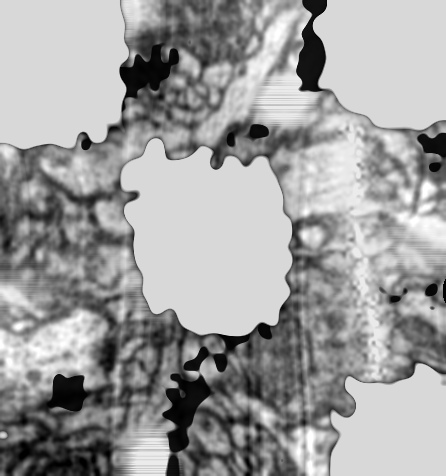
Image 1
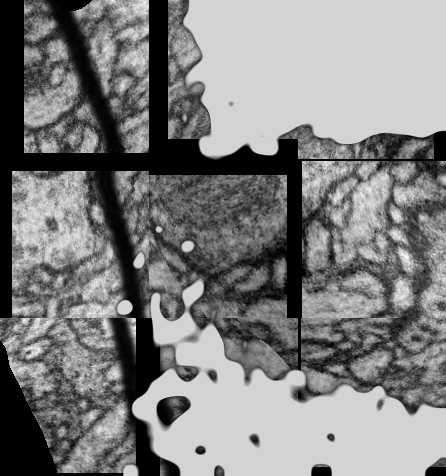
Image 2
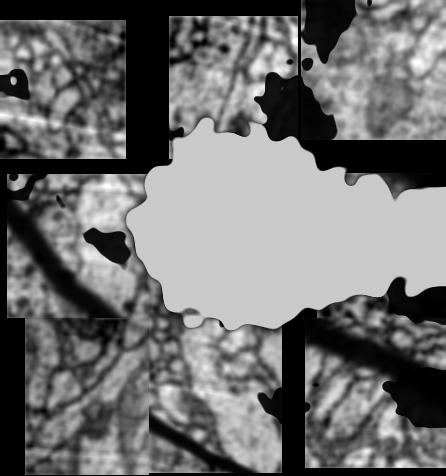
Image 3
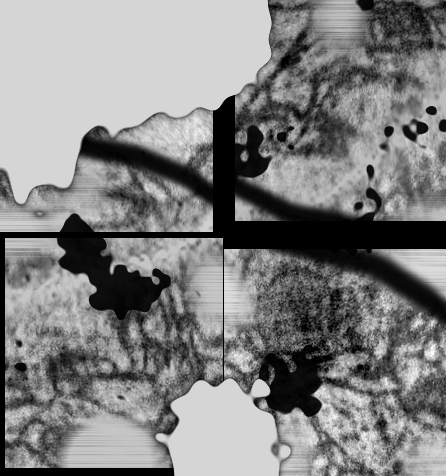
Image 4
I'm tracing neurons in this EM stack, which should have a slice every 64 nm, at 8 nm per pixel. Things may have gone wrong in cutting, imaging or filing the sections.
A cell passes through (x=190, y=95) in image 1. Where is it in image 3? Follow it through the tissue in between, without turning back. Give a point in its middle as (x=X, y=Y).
(x=45, y=89)

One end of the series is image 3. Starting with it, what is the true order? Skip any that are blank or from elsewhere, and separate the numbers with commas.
3, 2, 4, 1

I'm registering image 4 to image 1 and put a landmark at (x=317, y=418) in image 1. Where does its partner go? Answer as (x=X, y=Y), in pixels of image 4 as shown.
(x=332, y=376)

